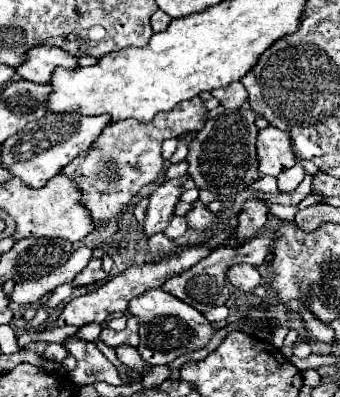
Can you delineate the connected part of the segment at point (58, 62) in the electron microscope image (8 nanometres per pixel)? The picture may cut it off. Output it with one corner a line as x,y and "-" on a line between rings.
40,45
28,51
28,57
24,65
16,71
22,79
34,81
34,83
50,83
50,77
56,67
64,69
76,69
78,59
54,45

